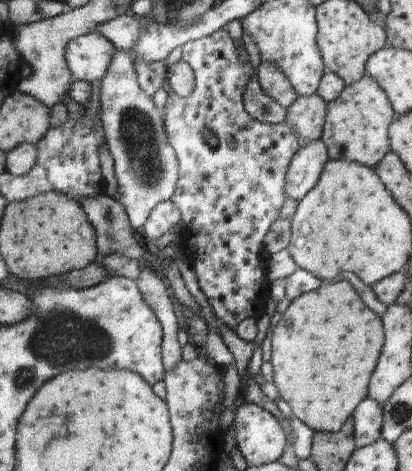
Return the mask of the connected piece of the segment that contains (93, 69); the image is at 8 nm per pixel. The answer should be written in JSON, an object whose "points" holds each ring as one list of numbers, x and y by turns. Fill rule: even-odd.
{"points":[[92,32,72,40,68,46,68,62,77,80,92,84,103,82,116,56,114,43,101,32]]}

